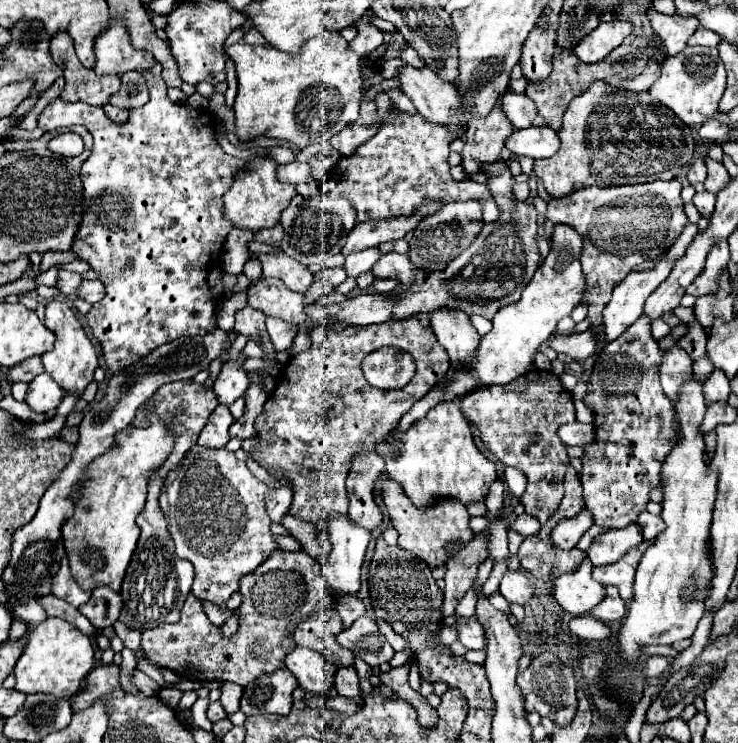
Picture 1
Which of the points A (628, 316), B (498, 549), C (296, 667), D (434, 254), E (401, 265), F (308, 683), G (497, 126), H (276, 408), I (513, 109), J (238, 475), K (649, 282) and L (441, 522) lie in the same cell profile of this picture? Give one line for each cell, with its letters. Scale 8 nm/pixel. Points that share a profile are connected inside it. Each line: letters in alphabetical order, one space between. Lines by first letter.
A K
B
C F
D
E
G
H
I
J
L

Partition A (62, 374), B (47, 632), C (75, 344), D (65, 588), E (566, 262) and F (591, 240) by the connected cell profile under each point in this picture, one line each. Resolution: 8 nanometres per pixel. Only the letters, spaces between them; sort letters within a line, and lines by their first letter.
A C
B
D
E
F

